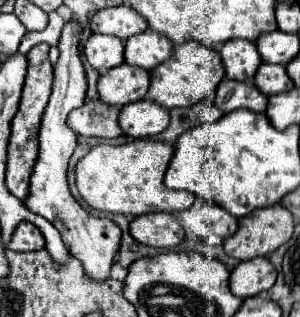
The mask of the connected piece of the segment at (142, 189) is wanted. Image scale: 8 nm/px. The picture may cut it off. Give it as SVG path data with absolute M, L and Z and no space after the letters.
M139 138L121 146L97 144L75 166L75 184L81 198L95 210L141 216L147 212L175 214L193 206L195 196L181 190L169 190L163 182L167 164L173 156L173 146L167 142Z

